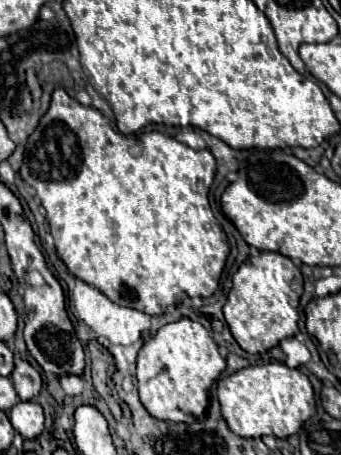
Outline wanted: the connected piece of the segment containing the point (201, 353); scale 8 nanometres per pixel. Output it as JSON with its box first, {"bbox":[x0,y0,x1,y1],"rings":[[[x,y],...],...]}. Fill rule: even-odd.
{"bbox":[137,318,225,422],"rings":[[[181,318],[157,330],[157,334],[143,344],[137,356],[137,390],[147,412],[157,420],[191,422],[203,418],[209,404],[209,390],[219,374],[225,370],[211,332],[189,318]]]}

